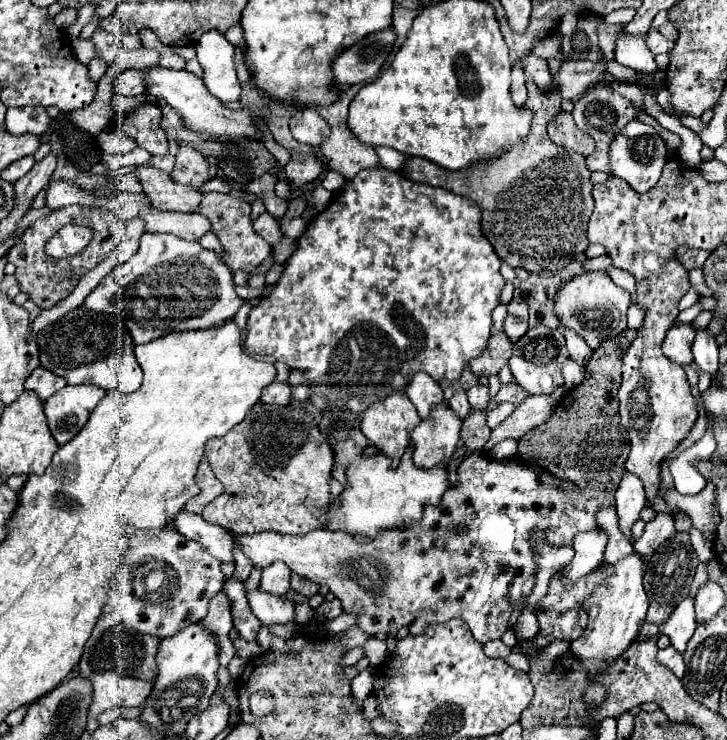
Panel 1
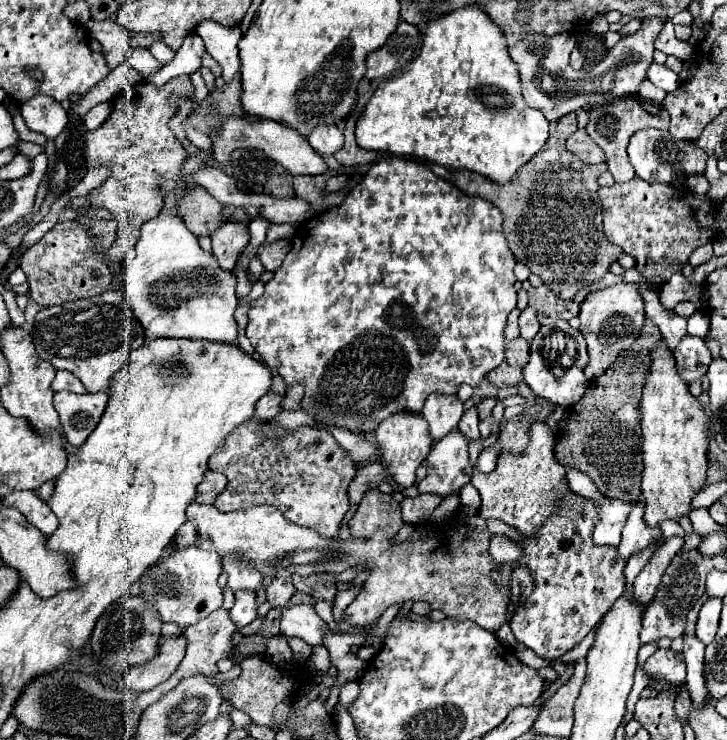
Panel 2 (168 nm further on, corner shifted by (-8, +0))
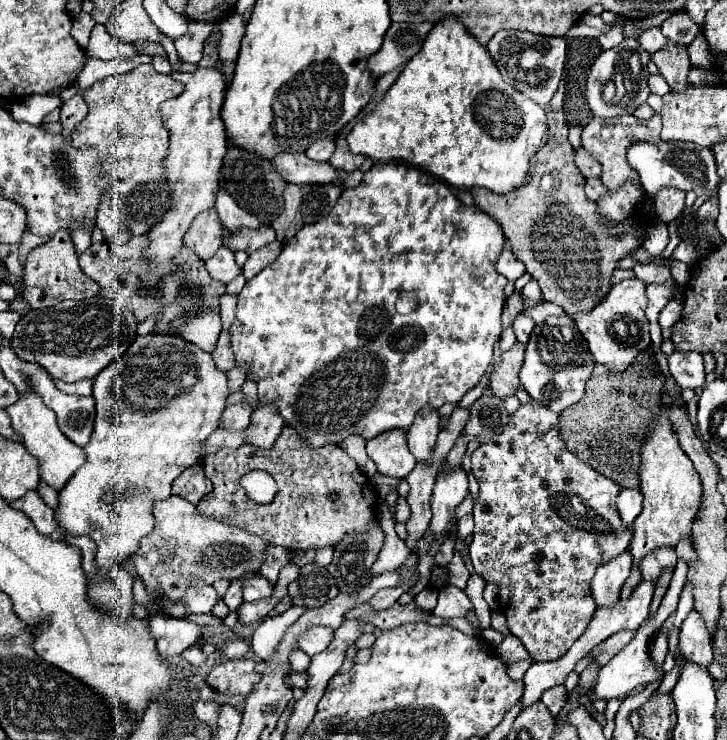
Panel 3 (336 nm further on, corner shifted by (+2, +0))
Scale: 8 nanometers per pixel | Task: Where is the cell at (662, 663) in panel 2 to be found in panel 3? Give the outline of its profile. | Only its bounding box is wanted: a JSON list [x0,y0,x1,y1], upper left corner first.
[589,562,687,700]

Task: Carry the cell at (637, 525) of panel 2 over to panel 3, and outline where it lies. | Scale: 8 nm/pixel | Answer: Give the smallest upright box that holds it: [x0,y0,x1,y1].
[591,550,631,608]

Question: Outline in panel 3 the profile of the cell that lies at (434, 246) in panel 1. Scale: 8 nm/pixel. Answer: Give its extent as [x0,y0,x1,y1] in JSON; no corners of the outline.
[229,162,507,448]

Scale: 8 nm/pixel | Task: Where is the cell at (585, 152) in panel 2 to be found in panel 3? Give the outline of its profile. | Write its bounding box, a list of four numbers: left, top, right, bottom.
[575,148,601,178]

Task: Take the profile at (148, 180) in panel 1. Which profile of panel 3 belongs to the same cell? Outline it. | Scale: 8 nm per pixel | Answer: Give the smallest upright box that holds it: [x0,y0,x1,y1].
[183,210,223,260]

